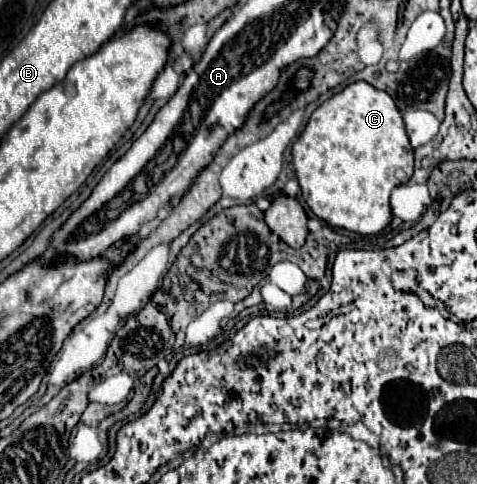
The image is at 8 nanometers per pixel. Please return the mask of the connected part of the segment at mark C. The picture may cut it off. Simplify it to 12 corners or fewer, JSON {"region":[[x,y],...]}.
{"region":[[356,81],[292,145],[312,213],[382,231],[414,151],[390,95]]}

